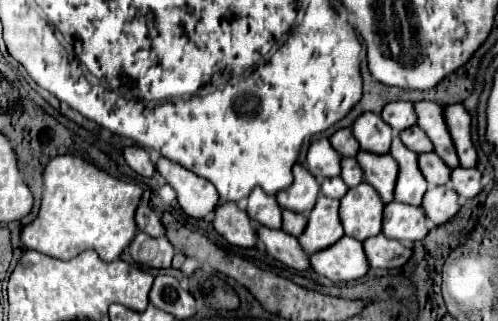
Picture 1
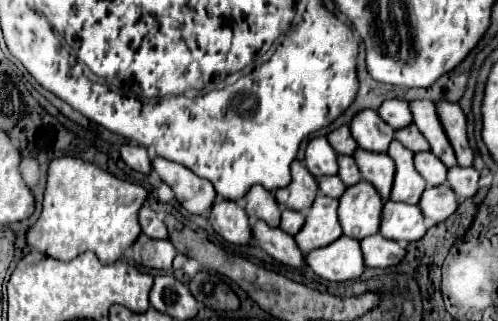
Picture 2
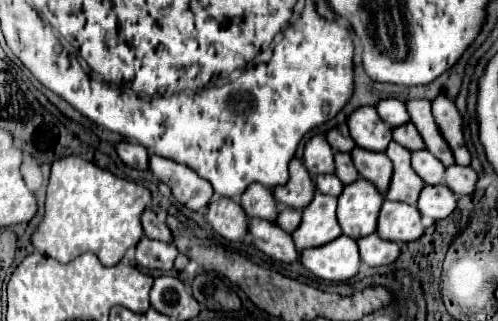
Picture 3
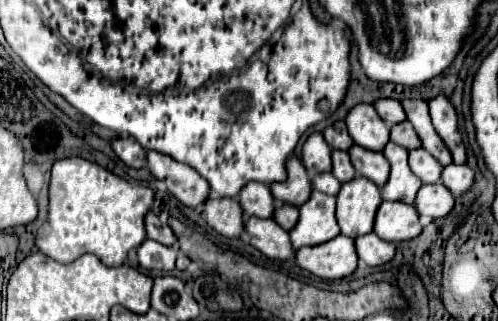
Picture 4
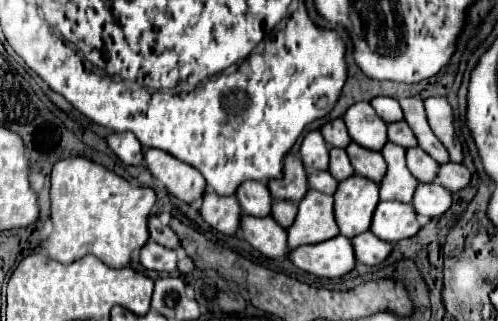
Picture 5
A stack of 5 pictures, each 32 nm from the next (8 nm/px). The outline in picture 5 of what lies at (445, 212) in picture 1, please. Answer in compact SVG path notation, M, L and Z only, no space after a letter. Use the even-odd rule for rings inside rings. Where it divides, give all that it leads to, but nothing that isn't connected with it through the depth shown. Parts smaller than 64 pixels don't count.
M438 182L420 184L420 188L416 188L412 206L418 216L436 218L442 216L452 206L452 194Z

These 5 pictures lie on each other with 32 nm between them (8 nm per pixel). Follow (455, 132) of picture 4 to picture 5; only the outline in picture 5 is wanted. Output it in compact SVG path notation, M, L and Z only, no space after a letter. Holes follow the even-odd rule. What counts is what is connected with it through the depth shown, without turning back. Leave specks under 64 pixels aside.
M444 96L426 98L424 106L426 106L428 122L430 122L434 134L438 136L438 140L450 152L452 162L462 164L464 152L462 152L462 146L458 144L458 138L456 138L456 132L454 132L454 112L452 112L452 106L448 104L448 100Z

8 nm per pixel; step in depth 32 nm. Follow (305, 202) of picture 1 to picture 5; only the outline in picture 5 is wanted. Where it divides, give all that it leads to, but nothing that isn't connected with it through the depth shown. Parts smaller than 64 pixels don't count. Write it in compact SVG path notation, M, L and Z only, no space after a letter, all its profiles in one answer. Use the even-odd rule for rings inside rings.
M288 154L284 160L284 178L268 182L270 194L274 200L288 200L298 204L308 192L308 174L294 154Z

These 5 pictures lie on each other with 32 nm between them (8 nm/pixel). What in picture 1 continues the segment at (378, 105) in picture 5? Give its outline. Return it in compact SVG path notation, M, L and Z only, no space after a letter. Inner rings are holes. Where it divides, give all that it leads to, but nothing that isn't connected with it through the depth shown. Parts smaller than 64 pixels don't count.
M398 100L398 102L390 102L384 106L382 110L382 118L384 122L388 122L396 132L402 132L406 128L412 128L416 124L416 108L414 108L414 102L404 102L404 100Z

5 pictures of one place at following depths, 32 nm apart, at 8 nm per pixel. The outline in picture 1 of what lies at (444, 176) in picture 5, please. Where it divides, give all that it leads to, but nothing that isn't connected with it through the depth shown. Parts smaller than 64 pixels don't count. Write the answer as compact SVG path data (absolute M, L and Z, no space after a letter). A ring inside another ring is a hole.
M454 168L452 170L452 186L456 190L456 194L462 198L462 200L468 200L468 198L474 198L482 192L482 172L476 170L476 168Z

